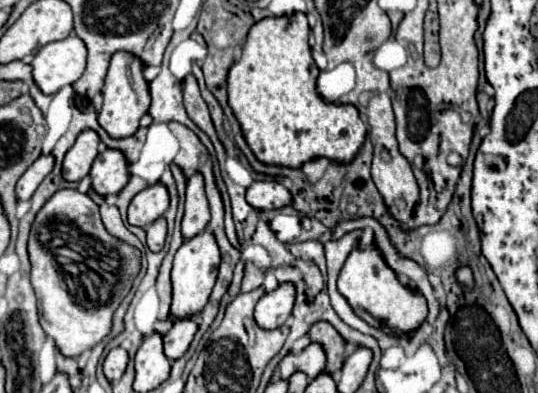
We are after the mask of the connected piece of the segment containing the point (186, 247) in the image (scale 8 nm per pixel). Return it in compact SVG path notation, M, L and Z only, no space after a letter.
M204 229L204 233L198 233L196 237L182 243L178 253L174 255L174 267L172 267L172 287L174 287L172 309L170 309L172 317L176 319L192 317L204 309L216 283L218 265L220 265L220 247L216 245L216 237L210 229Z

